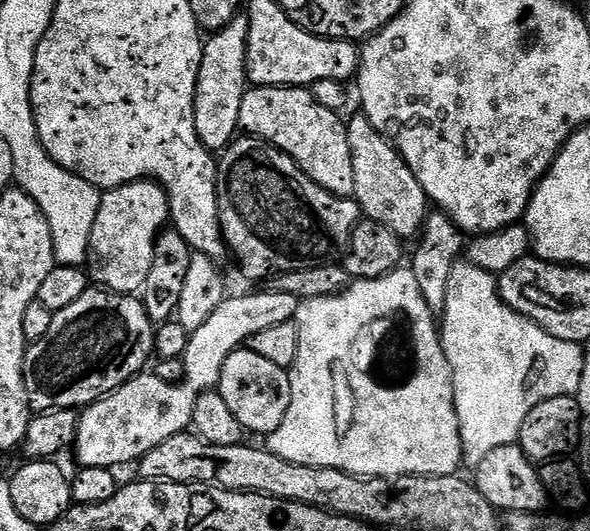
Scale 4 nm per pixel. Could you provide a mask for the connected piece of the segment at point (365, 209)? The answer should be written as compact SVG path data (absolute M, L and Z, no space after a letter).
M359 112L346 122L348 148L352 148L352 176L356 176L353 199L363 215L376 224L384 224L396 236L403 240L417 239L426 223L427 214L431 213L432 203L427 198L420 180L412 176L412 168L400 156L400 152L383 134L372 128L372 120Z

